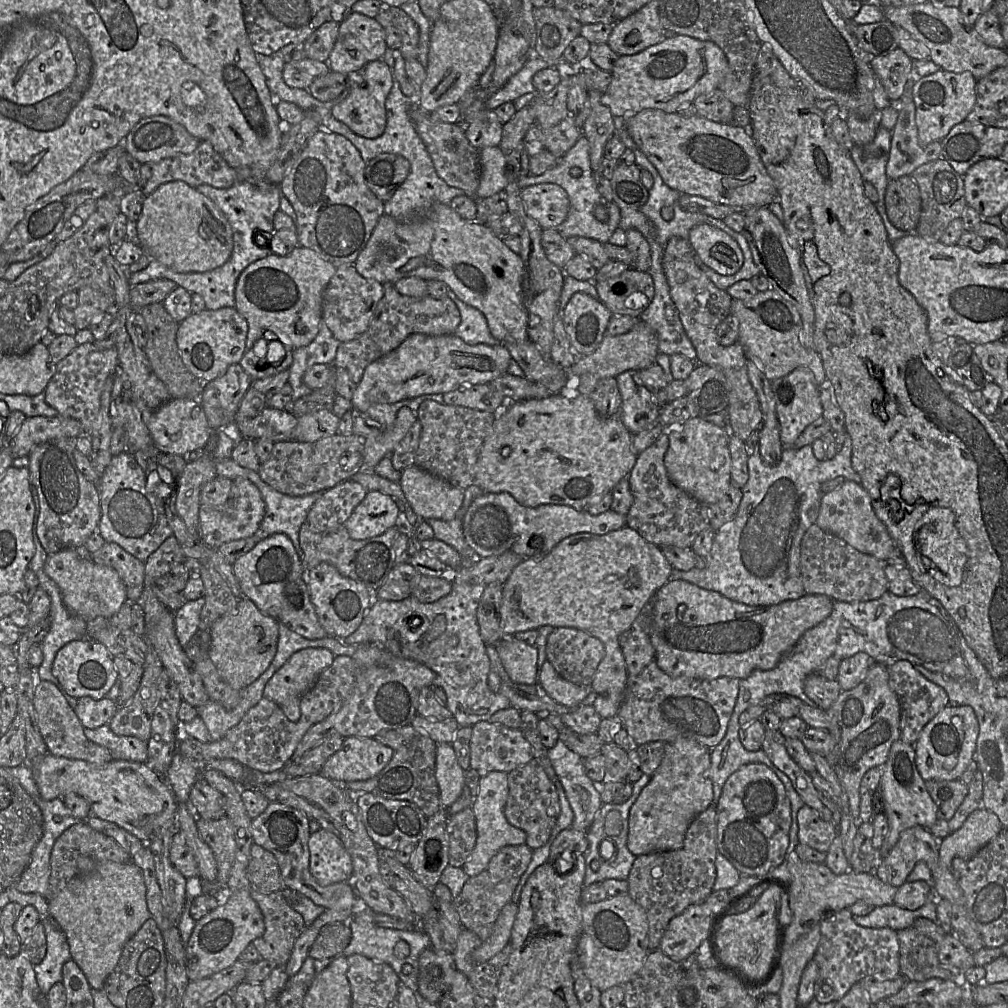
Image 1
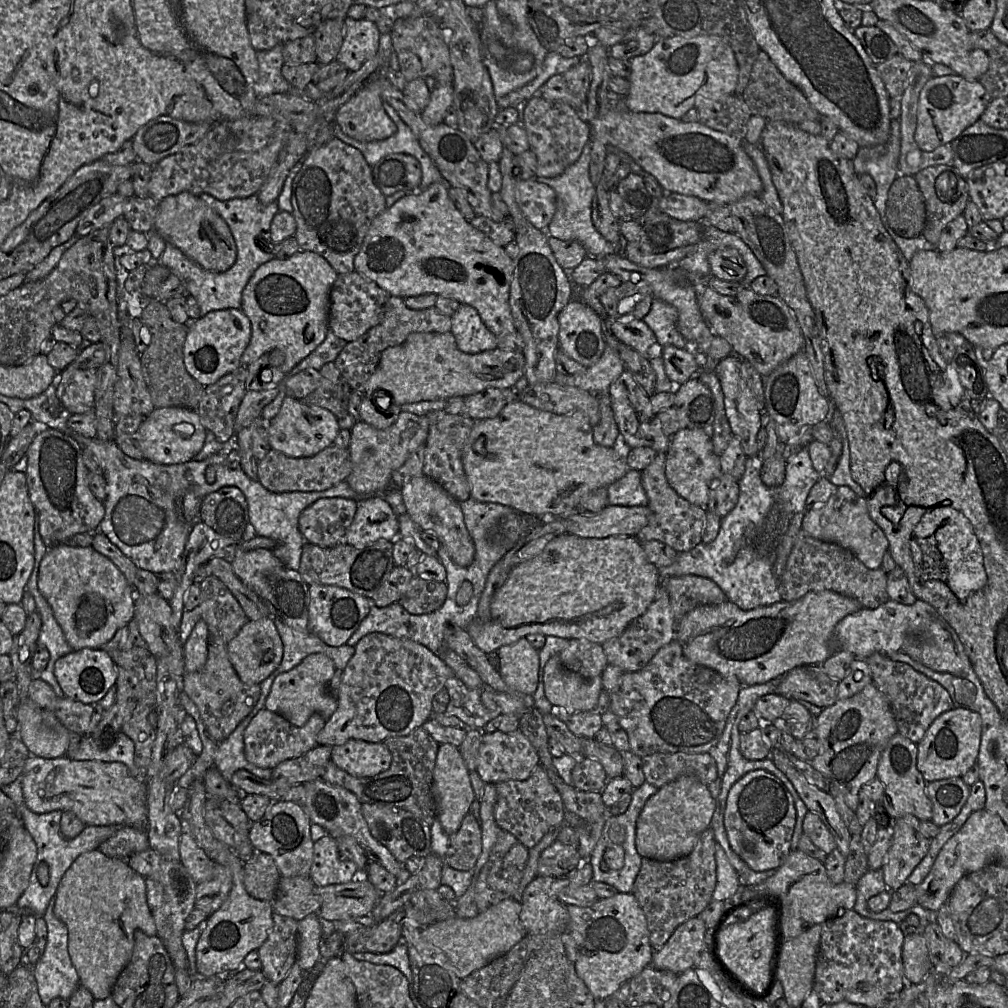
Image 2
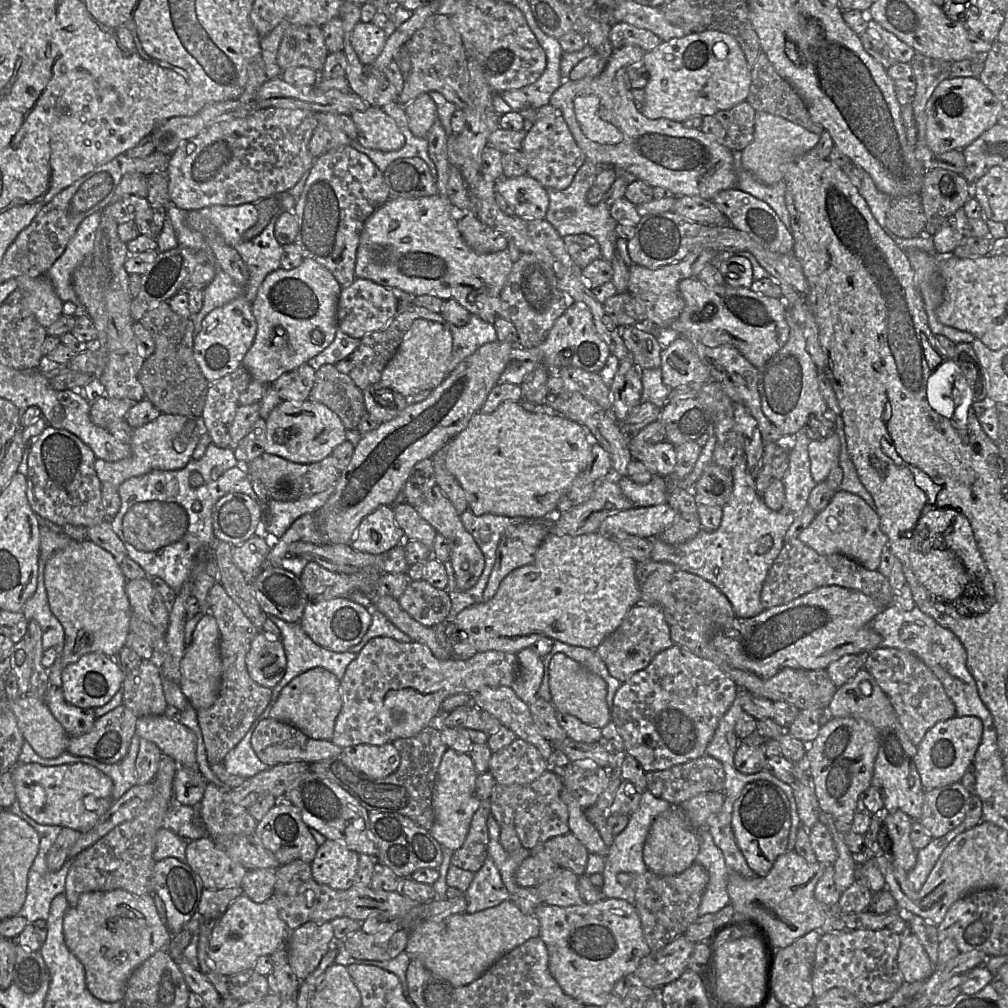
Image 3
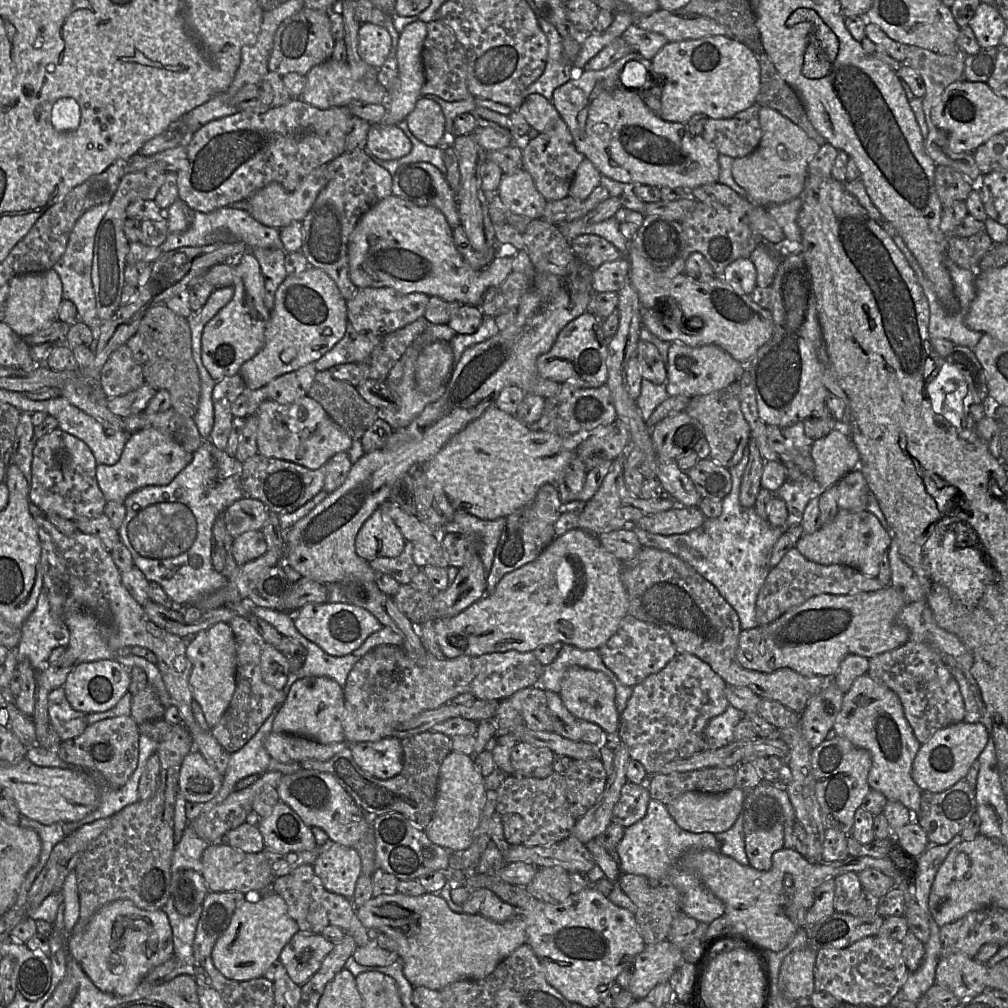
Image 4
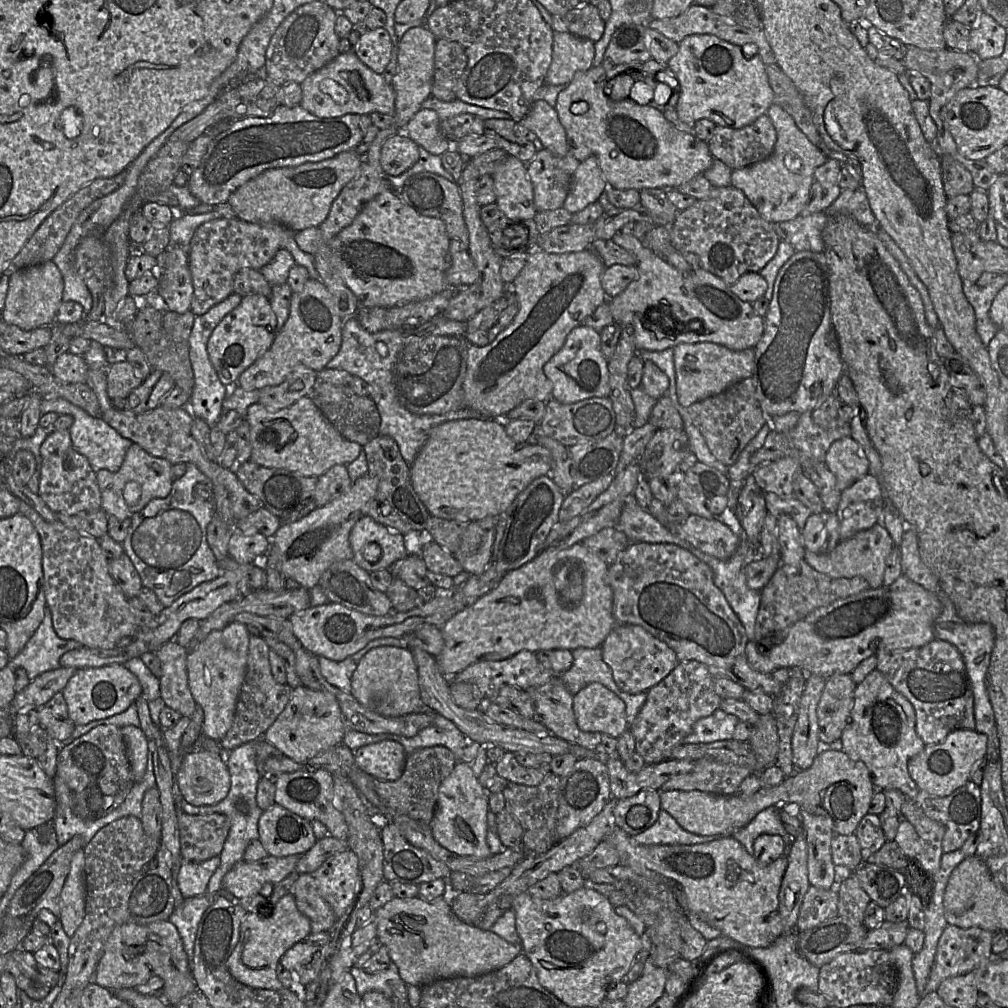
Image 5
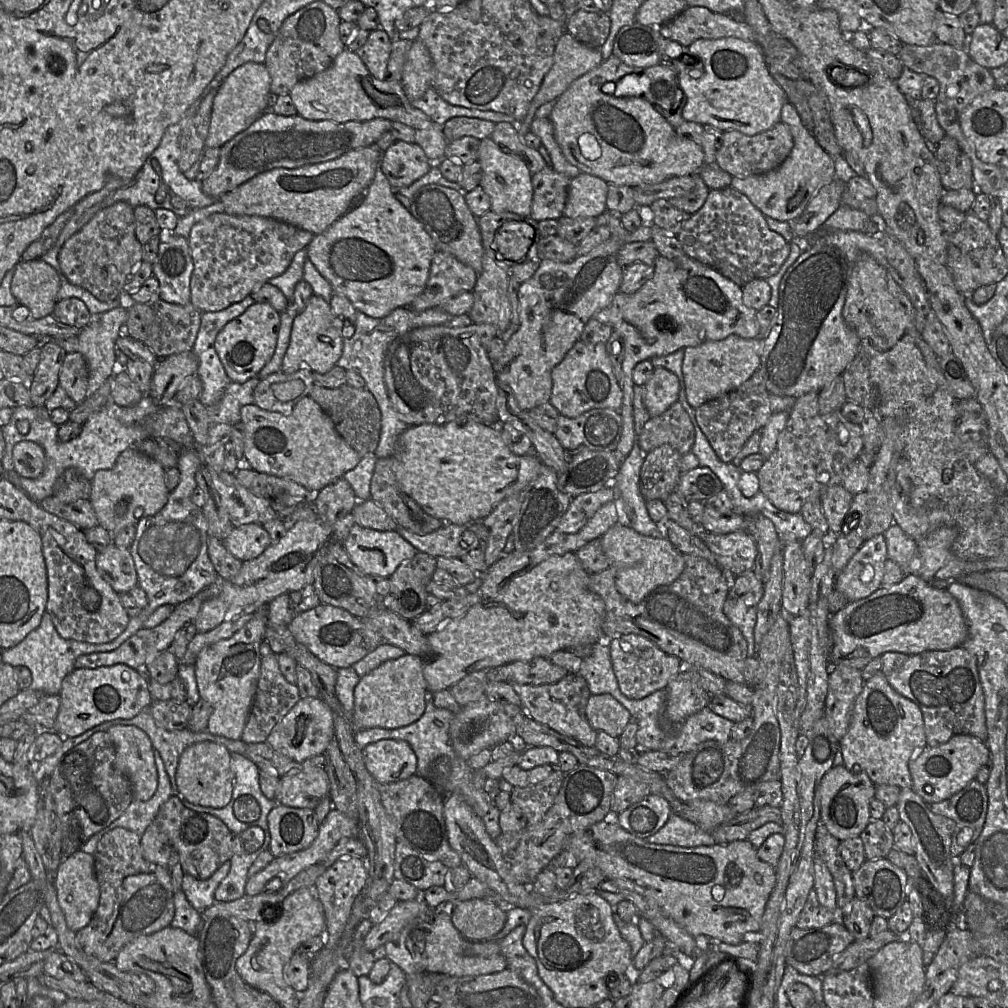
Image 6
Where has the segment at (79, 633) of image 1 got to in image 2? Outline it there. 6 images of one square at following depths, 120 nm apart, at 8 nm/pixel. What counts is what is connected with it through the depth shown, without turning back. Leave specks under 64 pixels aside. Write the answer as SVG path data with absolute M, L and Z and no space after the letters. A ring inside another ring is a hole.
M35 512L35 522L34 522L34 549L35 549L35 559L34 566L30 578L26 584L26 591L29 592L36 603L36 611L39 613L42 626L40 629L39 637L37 640L38 648L46 648L50 653L50 659L46 669L40 674L34 673L34 679L41 679L48 683L55 694L58 697L63 697L62 690L54 674L54 666L56 661L70 653L72 648L68 644L63 634L61 627L56 621L52 609L46 599L41 595L38 588L38 571L40 567L41 560L47 553L47 546L45 545L39 528L39 516Z

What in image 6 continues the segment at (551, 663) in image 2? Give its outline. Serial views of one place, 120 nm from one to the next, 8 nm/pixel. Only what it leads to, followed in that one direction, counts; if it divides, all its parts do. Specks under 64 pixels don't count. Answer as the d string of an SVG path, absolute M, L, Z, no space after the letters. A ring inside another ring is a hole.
M592 694L586 706L586 717L597 732L618 738L631 721L630 712L610 694Z

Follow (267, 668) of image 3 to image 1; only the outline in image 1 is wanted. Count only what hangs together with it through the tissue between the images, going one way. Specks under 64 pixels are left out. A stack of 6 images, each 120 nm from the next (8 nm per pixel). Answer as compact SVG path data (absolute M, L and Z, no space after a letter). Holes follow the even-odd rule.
M242 596L234 610L213 623L209 657L221 678L233 689L244 689L268 668L277 650L278 622L261 612L249 598Z

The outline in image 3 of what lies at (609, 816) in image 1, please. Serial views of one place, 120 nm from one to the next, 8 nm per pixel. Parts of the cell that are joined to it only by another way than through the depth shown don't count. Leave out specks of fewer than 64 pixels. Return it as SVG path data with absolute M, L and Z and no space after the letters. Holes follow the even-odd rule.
M648 789L641 793L641 800L638 809L629 817L626 828L614 836L612 845L604 857L605 866L602 872L604 884L601 888L605 898L622 899L635 905L635 892L631 886L624 886L619 883L619 873L629 873L633 877L645 873L648 869L643 860L643 847L654 820L671 807L671 804L663 799L655 797Z

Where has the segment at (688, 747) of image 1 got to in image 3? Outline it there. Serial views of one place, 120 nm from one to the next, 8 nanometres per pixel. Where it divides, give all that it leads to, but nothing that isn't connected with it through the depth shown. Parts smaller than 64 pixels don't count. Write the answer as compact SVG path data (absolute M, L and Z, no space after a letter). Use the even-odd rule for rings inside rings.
M672 806L652 823L643 847L643 860L647 869L659 876L682 873L695 863L700 849L697 830L688 822L680 806Z

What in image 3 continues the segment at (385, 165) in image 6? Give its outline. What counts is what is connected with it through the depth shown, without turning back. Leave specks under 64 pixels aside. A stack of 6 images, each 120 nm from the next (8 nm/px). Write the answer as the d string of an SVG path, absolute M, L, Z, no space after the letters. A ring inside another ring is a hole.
M370 106L365 111L350 114L357 128L357 141L366 148L384 152L399 150L405 137L395 120L380 107Z

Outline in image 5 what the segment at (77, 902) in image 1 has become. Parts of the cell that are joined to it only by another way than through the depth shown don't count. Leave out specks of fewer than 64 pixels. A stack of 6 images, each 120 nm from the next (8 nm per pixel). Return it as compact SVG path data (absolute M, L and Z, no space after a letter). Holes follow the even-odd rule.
M165 920L147 925L125 923L116 927L105 944L94 975L94 983L114 992L146 984L153 976L163 979L161 998L173 1006L188 994L198 990L175 925Z

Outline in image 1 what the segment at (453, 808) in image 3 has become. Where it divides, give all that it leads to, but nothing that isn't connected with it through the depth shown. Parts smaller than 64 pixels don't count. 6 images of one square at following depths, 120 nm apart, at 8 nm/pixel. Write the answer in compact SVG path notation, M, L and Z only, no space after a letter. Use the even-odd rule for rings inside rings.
M438 743L435 776L440 791L442 808L449 808L462 794L465 786L464 772L450 743Z

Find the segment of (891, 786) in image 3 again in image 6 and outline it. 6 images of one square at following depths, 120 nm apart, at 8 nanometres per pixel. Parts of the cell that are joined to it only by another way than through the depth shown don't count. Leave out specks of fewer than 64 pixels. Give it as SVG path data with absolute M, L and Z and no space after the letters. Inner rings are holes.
M881 670L865 680L863 690L856 700L848 731L840 740L844 766L849 770L864 771L875 785L911 788L909 762L926 746L920 708L897 693Z

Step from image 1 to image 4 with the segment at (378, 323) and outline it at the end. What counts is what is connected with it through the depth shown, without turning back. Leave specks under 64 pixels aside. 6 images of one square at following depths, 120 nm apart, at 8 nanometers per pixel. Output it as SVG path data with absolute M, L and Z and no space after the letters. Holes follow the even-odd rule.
M422 316L398 330L381 336L378 345L364 362L335 365L329 371L334 378L347 381L355 387L365 379L385 381L395 363L429 325L430 322Z

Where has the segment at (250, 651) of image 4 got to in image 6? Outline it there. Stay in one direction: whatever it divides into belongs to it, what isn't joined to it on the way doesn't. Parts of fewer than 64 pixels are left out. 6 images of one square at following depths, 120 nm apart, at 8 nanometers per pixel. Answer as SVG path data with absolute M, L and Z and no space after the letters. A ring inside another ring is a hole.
M274 652L261 658L260 676L253 704L243 729L241 740L246 743L265 742L276 724L301 699L296 684L289 683L281 673L278 656Z

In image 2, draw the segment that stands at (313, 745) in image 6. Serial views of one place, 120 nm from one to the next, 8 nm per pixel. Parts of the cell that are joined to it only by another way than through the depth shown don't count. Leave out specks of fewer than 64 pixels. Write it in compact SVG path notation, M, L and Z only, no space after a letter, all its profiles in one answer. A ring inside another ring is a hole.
M308 655L297 666L276 677L266 698L265 708L281 714L297 727L302 727L314 713L321 715L325 721L329 720L338 707L338 699L328 690L335 670L333 660L327 655Z

